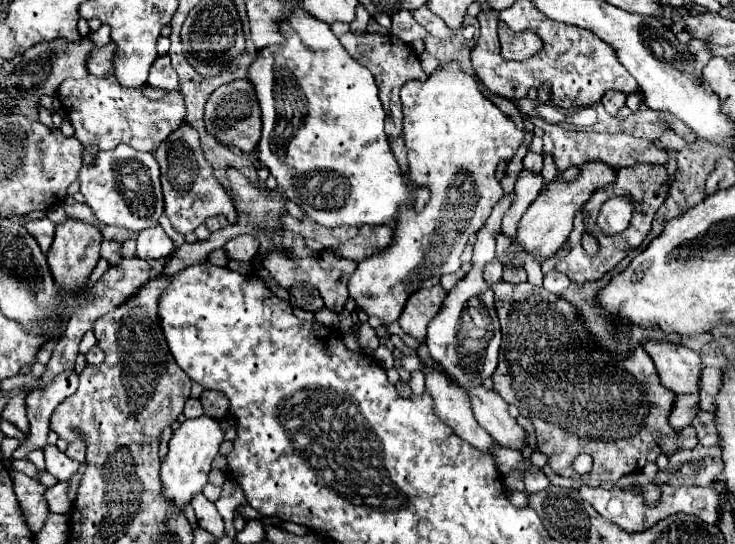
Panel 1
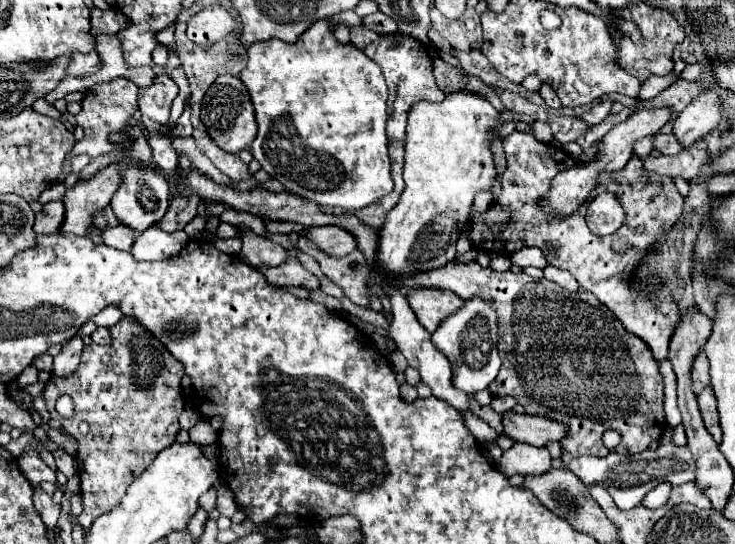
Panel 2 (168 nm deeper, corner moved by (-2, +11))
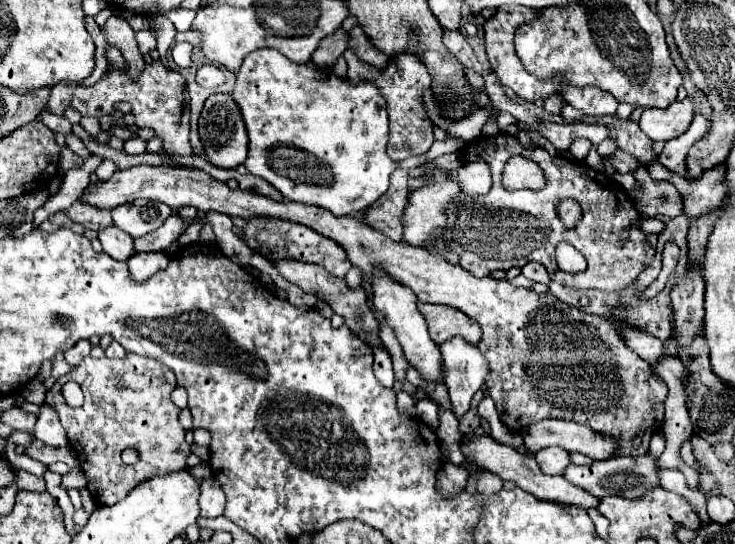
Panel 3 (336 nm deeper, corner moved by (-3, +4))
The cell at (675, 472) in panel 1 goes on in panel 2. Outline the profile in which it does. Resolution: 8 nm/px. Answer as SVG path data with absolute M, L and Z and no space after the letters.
M669 429L661 437L659 447L655 451L645 449L635 455L621 455L611 451L607 457L577 457L569 463L569 469L587 485L603 485L607 493L613 497L613 501L621 509L633 509L641 505L643 497L653 491L659 483L669 481L671 485L681 485L693 481L693 457L689 453L689 447L677 447L671 443Z

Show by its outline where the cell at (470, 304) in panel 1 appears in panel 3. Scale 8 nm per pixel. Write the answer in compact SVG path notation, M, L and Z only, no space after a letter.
M460 336L444 342L440 350L446 368L444 384L448 386L454 414L460 418L468 412L472 396L484 386L488 376L488 360L476 344L466 344Z

